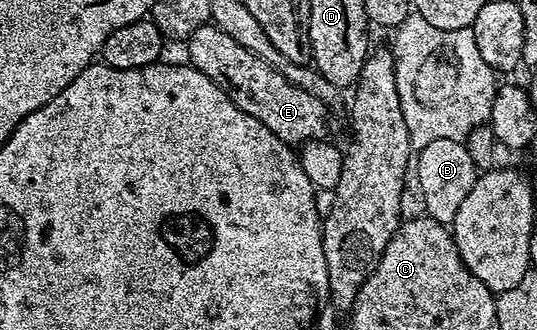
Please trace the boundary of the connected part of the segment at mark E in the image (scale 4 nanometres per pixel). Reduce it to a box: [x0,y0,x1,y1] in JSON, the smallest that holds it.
[185,23,327,147]

